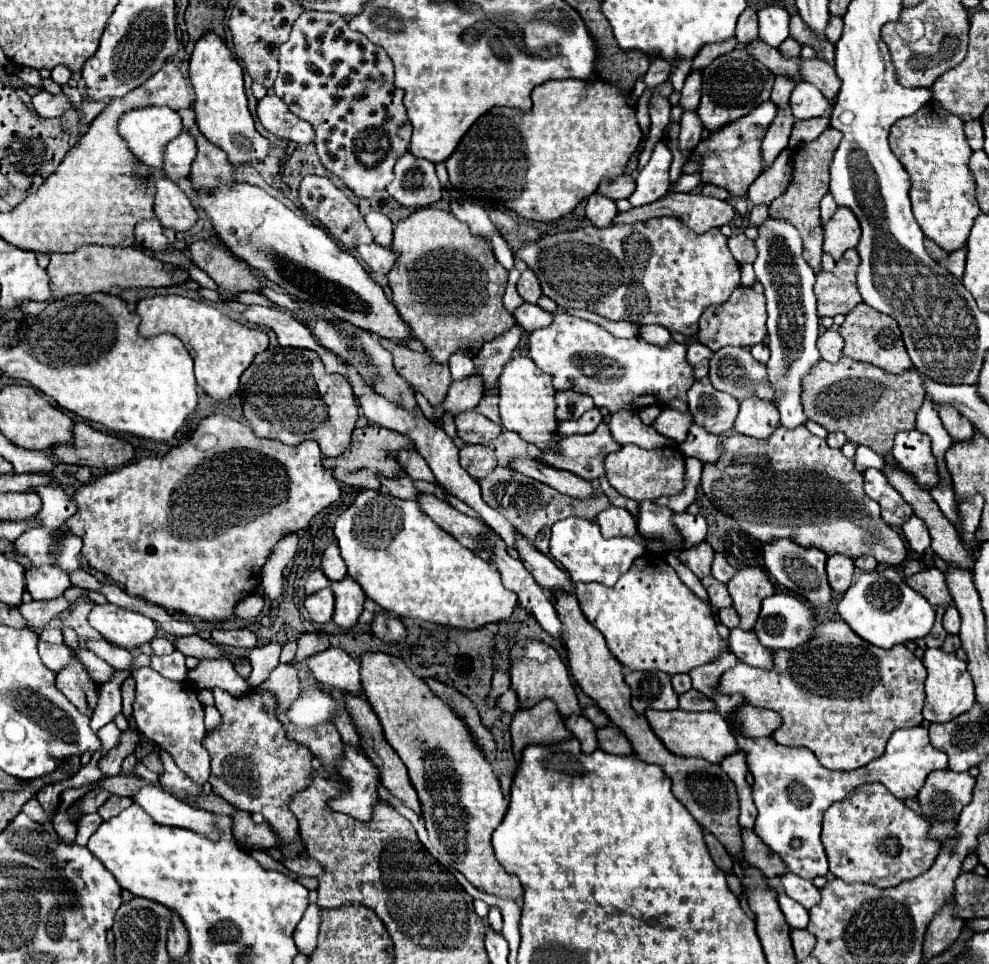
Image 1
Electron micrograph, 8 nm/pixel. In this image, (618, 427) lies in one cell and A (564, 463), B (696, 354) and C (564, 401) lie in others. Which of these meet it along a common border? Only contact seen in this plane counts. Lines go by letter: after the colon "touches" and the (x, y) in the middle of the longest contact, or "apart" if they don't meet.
A: touches (612, 436)
B: apart
C: apart

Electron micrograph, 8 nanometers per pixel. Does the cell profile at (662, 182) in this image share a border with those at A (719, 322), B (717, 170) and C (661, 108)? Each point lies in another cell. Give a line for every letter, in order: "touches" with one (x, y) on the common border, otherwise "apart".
A: apart
B: apart
C: touches (650, 153)

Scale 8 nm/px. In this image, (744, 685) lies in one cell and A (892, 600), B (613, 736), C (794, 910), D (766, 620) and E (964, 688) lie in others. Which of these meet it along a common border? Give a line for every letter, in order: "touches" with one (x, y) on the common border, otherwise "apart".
A: touches (868, 641)
B: apart
C: apart
D: touches (801, 643)
E: touches (924, 688)

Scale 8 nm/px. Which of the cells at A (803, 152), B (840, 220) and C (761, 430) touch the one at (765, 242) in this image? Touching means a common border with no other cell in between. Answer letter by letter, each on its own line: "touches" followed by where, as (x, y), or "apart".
A: touches (800, 237)
B: apart
C: touches (778, 411)

